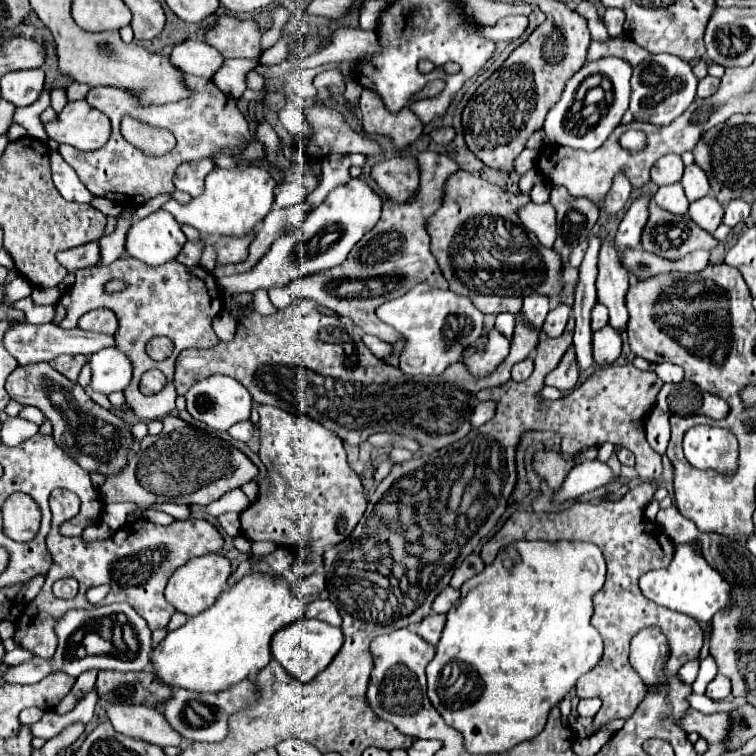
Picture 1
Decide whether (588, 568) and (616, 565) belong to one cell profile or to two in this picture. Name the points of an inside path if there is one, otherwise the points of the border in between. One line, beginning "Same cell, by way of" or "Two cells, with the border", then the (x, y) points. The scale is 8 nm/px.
Two cells, with the border (541, 541), (554, 543), (560, 541), (585, 541), (592, 542), (601, 549), (606, 560), (606, 580), (601, 590), (593, 596), (594, 612), (591, 623)

